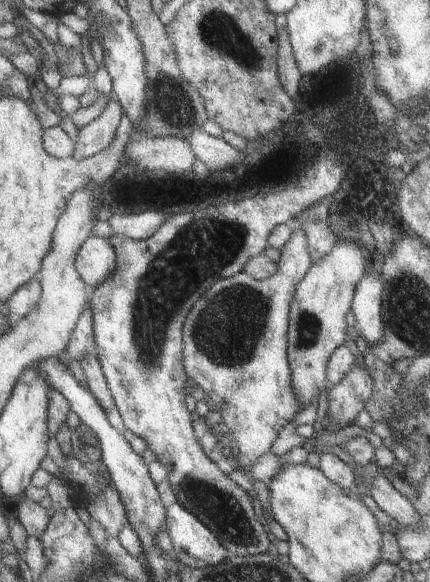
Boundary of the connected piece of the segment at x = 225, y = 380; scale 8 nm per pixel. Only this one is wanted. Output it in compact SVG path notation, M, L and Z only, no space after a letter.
M297 228L294 240L290 240L282 252L283 256L279 263L278 274L274 274L274 276L267 280L257 280L254 276L251 276L250 273L243 271L240 275L216 282L216 284L208 290L208 293L204 294L204 297L196 302L195 308L192 308L191 316L188 316L187 324L184 324L184 364L187 366L187 372L191 383L200 386L212 402L216 404L225 421L224 425L227 433L235 438L236 448L224 452L225 459L231 456L236 463L234 467L227 467L229 470L247 472L258 460L263 459L268 452L271 452L271 449L275 447L276 440L279 440L280 434L282 434L284 428L294 423L296 415L306 408L306 406L304 406L304 398L300 398L300 394L296 392L295 373L294 370L292 370L291 357L289 356L292 302L296 299L296 292L299 292L300 282L304 280L304 276L307 276L308 272L311 272L312 266L314 266L314 260L311 249L309 248L306 232Z

